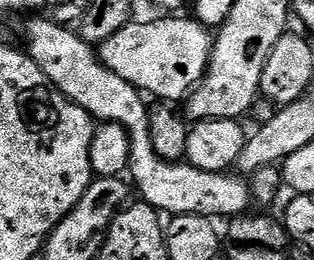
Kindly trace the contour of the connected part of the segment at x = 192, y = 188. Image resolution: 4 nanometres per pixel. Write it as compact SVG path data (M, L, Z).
M41 17L30 18L33 20L25 27L24 46L29 58L35 61L35 65L39 65L39 69L43 69L58 91L62 91L71 102L93 116L94 120L123 125L123 129L127 129L131 137L131 161L127 175L136 194L138 191L141 194L138 196L144 202L169 217L202 215L214 221L228 221L250 210L253 195L249 192L248 178L229 171L201 171L197 167L190 167L188 162L169 163L159 157L151 145L149 107L144 103L146 100L142 92L123 81L119 73L111 73L111 69L101 63L101 56L94 44L85 42L80 34L73 33L60 39L53 35L55 23L52 18L37 18Z

